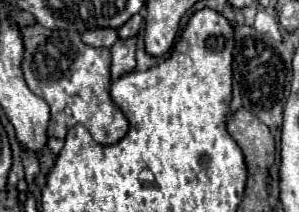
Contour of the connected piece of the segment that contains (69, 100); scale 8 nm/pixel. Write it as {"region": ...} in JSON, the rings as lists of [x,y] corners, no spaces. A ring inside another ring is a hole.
{"region":[[[41,24],[21,28],[25,54],[23,54],[23,74],[31,92],[45,98],[51,106],[49,136],[65,140],[65,134],[75,124],[83,124],[95,142],[101,146],[119,142],[127,130],[129,122],[125,114],[115,106],[109,96],[111,86],[111,52],[109,48],[87,46],[79,32],[67,30],[49,30]],[[53,90],[63,90],[63,94],[53,94]],[[59,96],[59,98],[57,98]]]}

